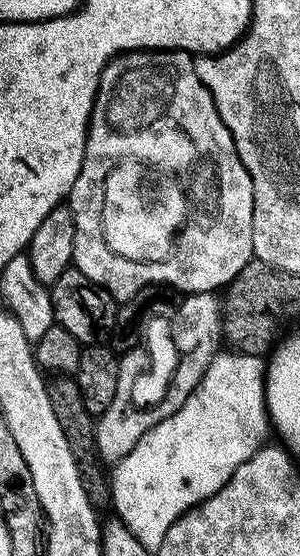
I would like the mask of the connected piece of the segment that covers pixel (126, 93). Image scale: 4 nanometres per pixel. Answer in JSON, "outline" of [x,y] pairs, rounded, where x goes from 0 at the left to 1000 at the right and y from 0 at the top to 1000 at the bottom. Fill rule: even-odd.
{"outline":[[[607,90],[437,94],[427,97],[397,97],[393,103],[370,108],[370,112],[343,122],[327,164],[313,174],[313,192],[300,203],[300,221],[287,232],[287,279],[273,290],[267,317],[253,317],[253,331],[240,331],[240,338],[233,340],[227,369],[247,390],[247,408],[253,410],[247,468],[240,473],[243,484],[280,489],[280,496],[293,496],[293,504],[307,504],[320,513],[357,522],[360,527],[367,527],[370,538],[380,540],[430,540],[470,531],[477,527],[470,522],[480,520],[483,514],[513,514],[523,507],[540,514],[570,514],[580,522],[607,522],[603,527],[610,531],[727,525],[763,514],[767,505],[800,489],[800,482],[813,482],[813,475],[827,475],[840,469],[847,464],[847,448],[840,446],[840,381],[847,379],[840,317],[827,317],[827,309],[787,273],[787,259],[773,252],[773,245],[760,237],[747,216],[733,216],[733,201],[720,194],[720,187],[707,180],[693,158],[680,158],[680,151],[667,151],[667,137],[653,137],[647,104],[637,103],[637,99],[617,97]],[[410,288],[457,288],[483,297],[547,306],[560,313],[577,313],[580,318],[603,327],[607,338],[617,342],[623,374],[617,399],[607,405],[607,412],[593,417],[580,448],[557,457],[547,468],[533,468],[530,471],[457,471],[453,468],[403,464],[397,457],[370,453],[340,423],[340,396],[320,381],[337,379],[340,369],[347,367],[353,318],[360,318],[367,308]]]}

